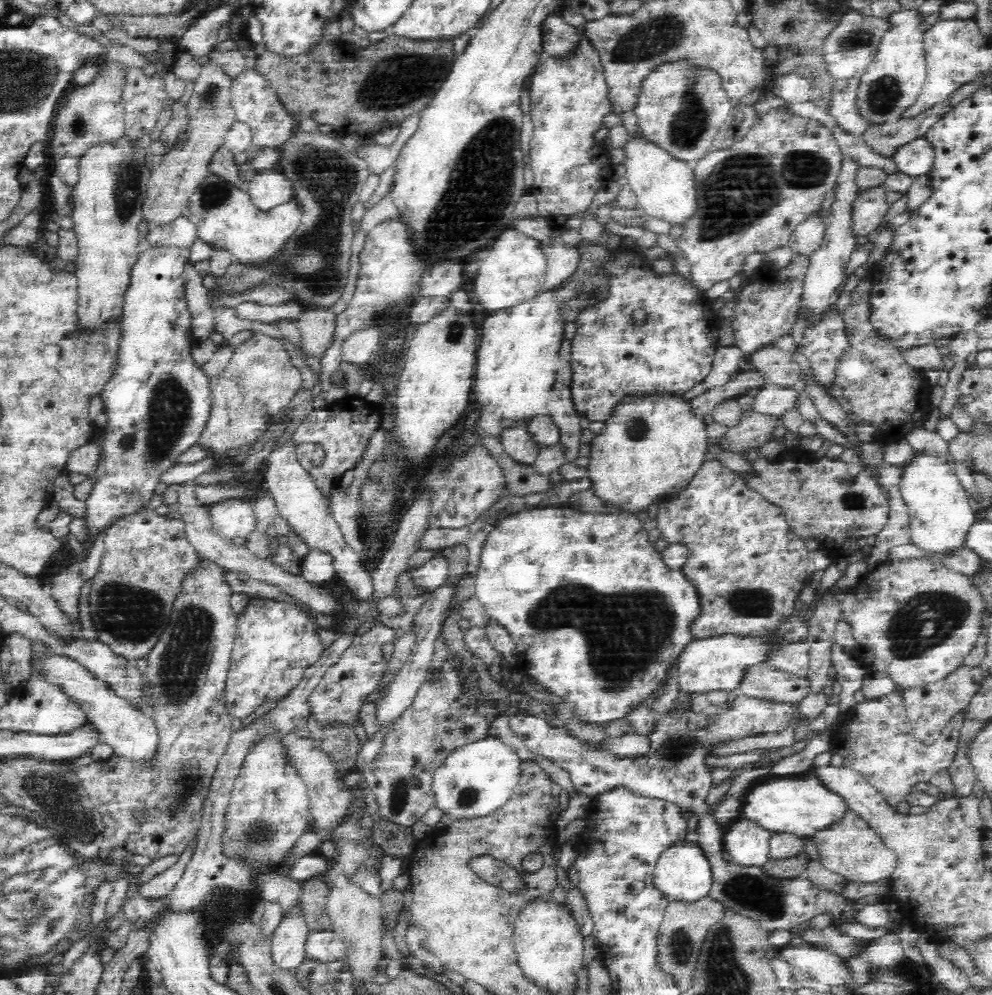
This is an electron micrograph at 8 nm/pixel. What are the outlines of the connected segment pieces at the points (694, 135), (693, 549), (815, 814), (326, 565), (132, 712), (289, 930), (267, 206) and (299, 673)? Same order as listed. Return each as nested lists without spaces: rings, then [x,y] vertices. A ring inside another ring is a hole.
[[[675,63],[663,65],[646,80],[642,98],[633,113],[641,136],[676,160],[690,162],[704,158],[713,148],[714,138],[732,108],[718,75]]]
[[[709,457],[708,460],[702,463],[702,466],[694,473],[686,488],[679,489],[678,492],[670,493],[664,500],[659,502],[657,512],[657,524],[660,530],[662,540],[670,544],[680,544],[688,549],[688,561],[685,563],[682,571],[686,573],[686,577],[696,586],[698,595],[701,601],[701,616],[694,622],[690,628],[694,633],[694,638],[705,639],[711,636],[720,636],[726,633],[734,633],[740,635],[749,635],[750,633],[770,633],[777,629],[777,626],[794,611],[794,604],[800,595],[803,587],[808,584],[809,576],[812,576],[816,570],[826,570],[831,563],[835,561],[833,556],[827,556],[821,548],[818,551],[810,552],[806,549],[805,539],[797,536],[785,520],[783,510],[775,504],[770,503],[765,497],[746,484],[746,479],[743,479],[737,472],[726,468],[716,459]]]
[[[810,770],[805,777],[766,777],[747,789],[742,816],[776,834],[788,833],[800,838],[811,838],[817,832],[844,820],[851,810],[838,792],[832,791]]]
[[[314,548],[299,565],[300,575],[311,584],[322,587],[336,578],[334,558],[330,552]]]
[[[54,654],[43,660],[42,666],[50,683],[58,684],[62,690],[84,711],[97,732],[98,742],[108,744],[113,756],[123,758],[131,764],[150,764],[158,756],[158,731],[149,713],[139,711],[130,701],[120,698],[108,685],[96,678],[84,666],[71,658]]]
[[[302,909],[286,914],[275,929],[270,946],[272,962],[279,970],[294,972],[305,962],[305,940],[309,934]]]
[[[262,169],[246,182],[246,193],[260,211],[267,211],[294,198],[292,184],[277,169]]]
[[[252,598],[244,612],[237,615],[236,636],[225,686],[226,710],[233,718],[243,720],[268,700],[282,700],[301,681],[306,670],[317,664],[324,650],[314,624],[298,606],[278,600]]]

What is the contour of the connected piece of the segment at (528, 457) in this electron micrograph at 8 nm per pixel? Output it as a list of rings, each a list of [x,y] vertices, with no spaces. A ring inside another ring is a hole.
[[[527,425],[502,429],[499,438],[505,451],[520,464],[532,465],[541,450],[528,432]]]

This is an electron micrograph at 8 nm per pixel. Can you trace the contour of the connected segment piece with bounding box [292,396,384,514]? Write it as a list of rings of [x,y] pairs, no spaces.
[[[346,396],[331,406],[314,409],[296,428],[292,437],[296,445],[312,443],[324,447],[326,453],[324,462],[307,471],[320,491],[330,514],[332,509],[330,509],[328,500],[332,498],[332,492],[341,487],[340,479],[348,470],[356,470],[360,466],[360,462],[370,446],[370,440],[378,430],[384,430],[384,413],[380,411],[380,406],[370,404],[359,396]]]

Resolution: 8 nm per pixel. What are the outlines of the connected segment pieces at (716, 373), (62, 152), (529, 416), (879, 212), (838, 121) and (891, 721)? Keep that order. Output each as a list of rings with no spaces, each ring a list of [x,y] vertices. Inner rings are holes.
[[[733,345],[730,347],[719,346],[712,361],[711,371],[700,384],[686,390],[685,393],[682,393],[682,396],[692,400],[711,388],[724,386],[740,372],[739,362],[742,357],[746,356]]]
[[[105,60],[94,82],[79,87],[68,95],[66,106],[53,120],[51,137],[47,143],[47,156],[52,160],[53,174],[68,186],[78,180],[78,159],[86,147],[102,141],[114,141],[125,132],[122,92],[127,86],[129,70],[116,60]]]
[[[569,286],[557,290],[544,290],[528,302],[522,302],[494,316],[486,316],[482,324],[482,338],[477,348],[475,376],[471,390],[477,406],[499,416],[501,420],[510,420],[510,422],[530,422],[536,416],[547,414],[550,392],[559,368],[560,343],[567,323],[562,317],[562,306],[572,296],[574,291],[570,290]]]
[[[883,185],[861,191],[858,193],[858,198],[854,200],[852,232],[859,240],[864,241],[870,232],[875,232],[876,228],[882,226],[889,207],[886,201],[887,190],[887,187]]]
[[[858,79],[836,81],[830,91],[830,102],[825,108],[828,117],[834,121],[836,128],[843,130],[850,136],[862,137],[869,128],[866,121],[856,113],[854,102],[858,90]]]
[[[896,686],[895,694],[884,696],[880,700],[864,700],[862,704],[857,704],[846,713],[846,719],[831,737],[831,748],[836,754],[842,756],[842,766],[850,768],[850,770],[854,770],[863,776],[865,781],[872,785],[894,810],[899,803],[907,800],[907,796],[912,792],[914,785],[919,782],[930,781],[940,770],[950,768],[957,751],[958,739],[965,719],[965,715],[962,714],[954,716],[953,720],[946,724],[940,738],[932,746],[923,745],[917,742],[912,734],[912,726],[905,711],[902,692],[901,688]]]

